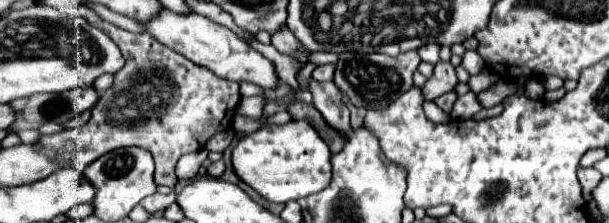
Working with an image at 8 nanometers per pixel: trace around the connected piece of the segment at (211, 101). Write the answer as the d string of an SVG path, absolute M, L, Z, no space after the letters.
M105 24L105 32L121 48L125 58L125 66L115 74L113 88L103 92L99 106L93 108L93 116L85 126L79 130L65 128L57 134L41 136L39 144L59 152L65 162L73 160L73 168L79 172L115 148L141 146L155 158L155 182L173 188L177 182L177 160L183 154L201 150L213 134L231 128L239 102L239 84L223 80L211 70L175 54L147 32L133 34L115 24Z

